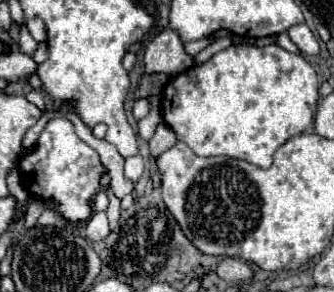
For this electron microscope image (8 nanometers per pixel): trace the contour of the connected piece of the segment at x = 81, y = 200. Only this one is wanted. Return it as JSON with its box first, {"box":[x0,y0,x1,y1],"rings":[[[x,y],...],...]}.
{"box":[19,119,107,223],"rings":[[[51,119],[43,133],[39,135],[35,147],[19,159],[19,175],[31,197],[39,201],[53,201],[63,219],[71,223],[81,223],[91,217],[93,195],[101,187],[101,177],[107,173],[105,165],[99,161],[99,153],[81,141],[71,121]]]}

